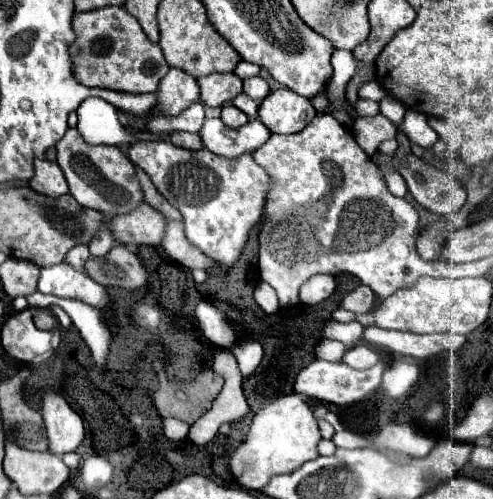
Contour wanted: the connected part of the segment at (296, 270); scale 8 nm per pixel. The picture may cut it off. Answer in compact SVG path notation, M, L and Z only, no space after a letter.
M316 95L312 97L312 103L318 115L300 133L270 135L270 139L252 155L254 161L270 175L270 191L264 203L258 235L258 267L262 279L276 289L280 305L298 305L298 291L302 283L316 273L350 273L368 285L380 299L390 297L402 287L412 287L424 275L436 275L432 271L434 261L424 261L416 253L416 235L420 227L418 211L412 203L402 197L394 197L388 191L378 165L368 159L354 135L331 114L324 113L328 99L324 95Z

